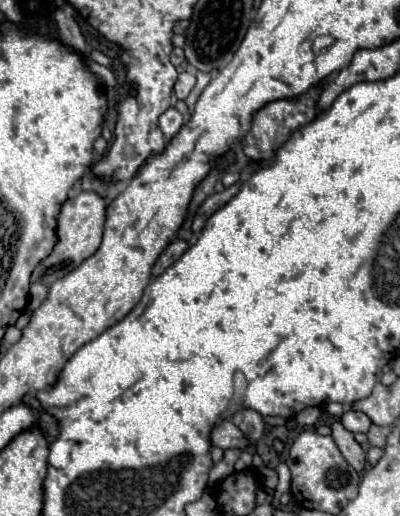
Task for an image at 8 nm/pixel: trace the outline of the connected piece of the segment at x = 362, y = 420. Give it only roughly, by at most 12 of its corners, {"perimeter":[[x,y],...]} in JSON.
{"perimeter":[[357,410],[341,416],[343,428],[349,432],[367,432],[369,416]]}

